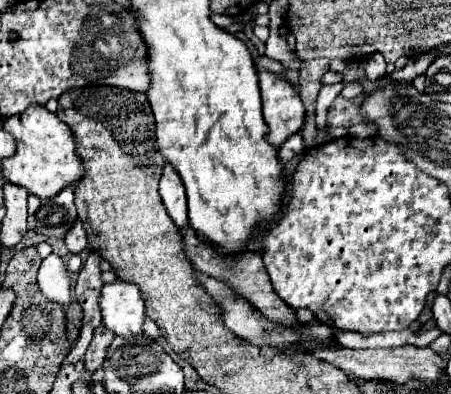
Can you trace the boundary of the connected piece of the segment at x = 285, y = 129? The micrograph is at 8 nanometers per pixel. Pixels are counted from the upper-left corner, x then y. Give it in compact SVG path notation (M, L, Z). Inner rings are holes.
M260 71L258 77L264 121L270 129L266 139L272 145L280 147L292 133L302 131L306 109L296 89L284 77L270 71Z

